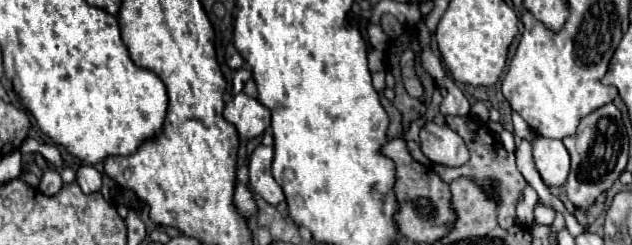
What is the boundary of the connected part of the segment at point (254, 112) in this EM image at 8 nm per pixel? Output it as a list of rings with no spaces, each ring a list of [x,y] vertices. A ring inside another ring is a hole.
[[[237,94],[231,104],[225,106],[225,120],[231,122],[241,138],[255,138],[265,132],[271,124],[271,112],[257,100],[247,94]]]

